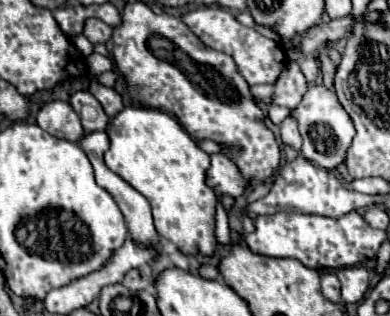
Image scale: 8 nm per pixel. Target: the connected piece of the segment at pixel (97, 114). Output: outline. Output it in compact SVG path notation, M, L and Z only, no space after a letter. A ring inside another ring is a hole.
M74 92L70 96L70 104L82 116L82 126L86 130L100 130L108 124L106 112L90 92Z

